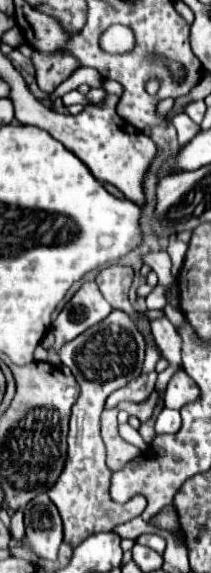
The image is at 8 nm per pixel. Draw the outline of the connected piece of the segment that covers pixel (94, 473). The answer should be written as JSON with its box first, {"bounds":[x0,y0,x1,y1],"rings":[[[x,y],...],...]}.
{"bounds":[48,310,147,548],"rings":[[[114,310],[106,316],[106,322],[98,322],[98,326],[92,326],[86,334],[74,338],[60,350],[62,364],[72,370],[80,384],[80,398],[72,408],[66,464],[58,482],[48,490],[48,496],[62,514],[64,542],[70,542],[72,548],[94,532],[110,532],[114,526],[140,515],[147,505],[141,495],[136,495],[124,505],[112,502],[108,494],[112,470],[106,466],[106,446],[100,438],[100,414],[104,410],[104,402],[108,394],[140,376],[144,346],[144,336],[138,332],[132,318],[122,310]]]}

